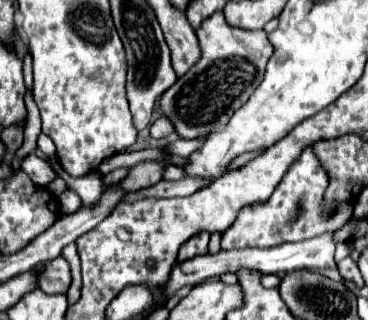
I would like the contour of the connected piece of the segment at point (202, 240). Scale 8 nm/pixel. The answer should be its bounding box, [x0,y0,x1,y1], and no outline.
[178,234,210,262]

